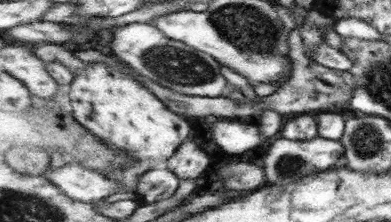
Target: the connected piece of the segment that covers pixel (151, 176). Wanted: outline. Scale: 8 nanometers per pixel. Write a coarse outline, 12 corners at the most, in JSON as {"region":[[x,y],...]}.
{"region":[[151,170],[141,180],[142,203],[171,198],[179,178],[171,170]]}

